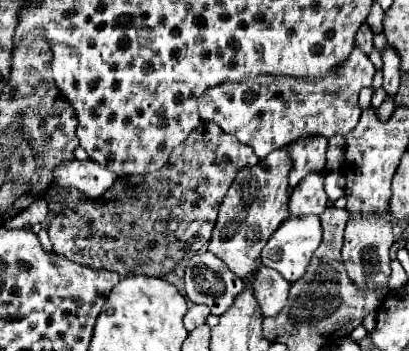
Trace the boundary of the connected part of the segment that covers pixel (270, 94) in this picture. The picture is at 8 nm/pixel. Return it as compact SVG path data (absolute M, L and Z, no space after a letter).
M355 45L351 55L337 67L335 75L327 75L313 81L297 81L295 77L275 77L275 75L257 75L245 83L219 83L209 87L199 97L199 115L205 121L215 121L223 131L235 135L241 143L251 145L259 159L265 159L273 149L285 147L297 141L303 135L347 135L359 123L361 107L359 107L359 91L369 87L375 75L375 67L371 59Z

